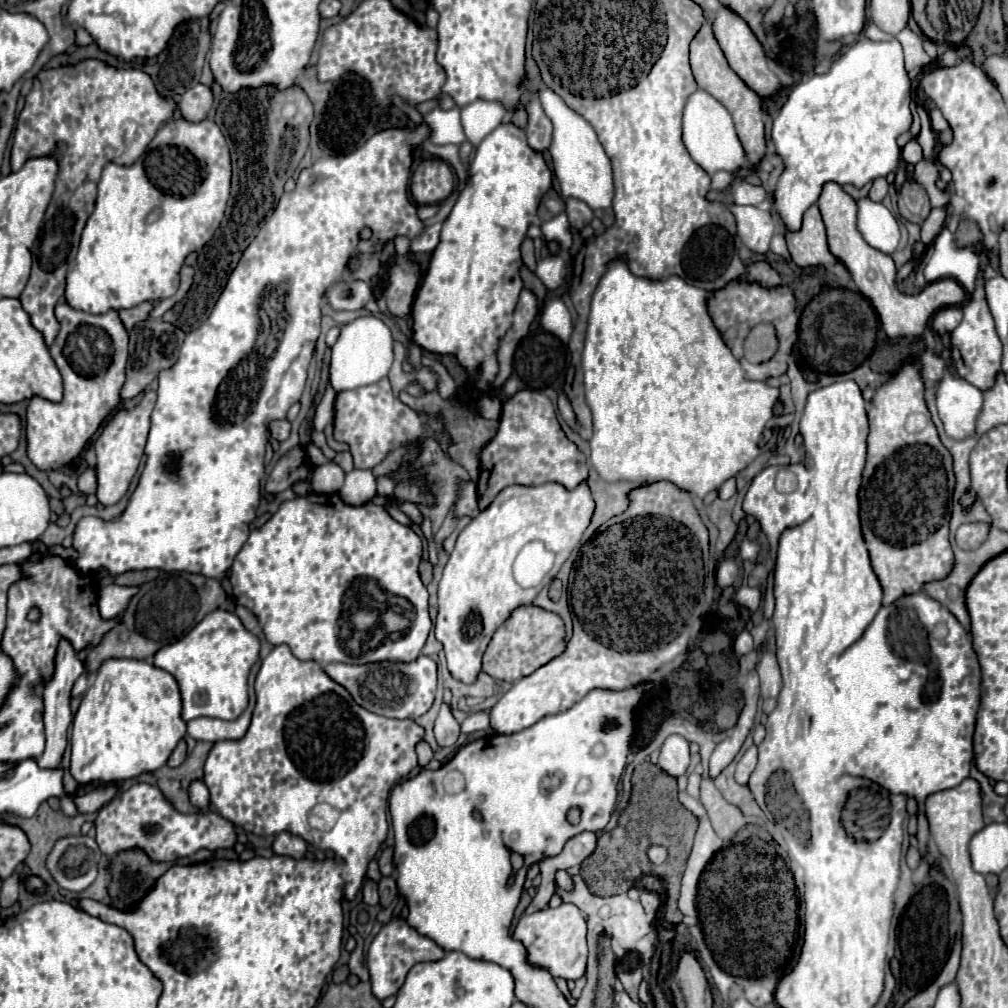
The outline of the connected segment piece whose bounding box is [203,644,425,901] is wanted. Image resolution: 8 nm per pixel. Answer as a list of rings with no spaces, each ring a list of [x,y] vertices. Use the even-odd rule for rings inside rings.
[[[285,644],[275,646],[263,660],[255,680],[255,694],[257,704],[245,738],[217,742],[205,762],[207,780],[203,778],[203,782],[209,788],[211,804],[225,820],[246,832],[262,836],[268,836],[264,832],[291,832],[301,836],[307,844],[339,856],[331,860],[335,860],[341,870],[344,896],[351,901],[363,885],[367,864],[387,838],[389,792],[417,766],[415,746],[423,740],[425,730],[413,720],[385,718],[361,708],[343,686],[337,686],[335,680],[329,678],[321,664],[295,658]],[[319,802],[329,802],[339,810],[339,820],[331,832],[313,830],[307,822],[309,810]]]

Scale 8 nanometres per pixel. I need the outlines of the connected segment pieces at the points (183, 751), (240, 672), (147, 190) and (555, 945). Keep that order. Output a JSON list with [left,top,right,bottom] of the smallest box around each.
[[169,740,187,768],[153,610,259,722],[65,118,231,314],[513,904,587,980]]

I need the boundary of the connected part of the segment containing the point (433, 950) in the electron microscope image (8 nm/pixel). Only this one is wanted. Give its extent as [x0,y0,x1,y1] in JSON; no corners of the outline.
[367,918,445,1000]

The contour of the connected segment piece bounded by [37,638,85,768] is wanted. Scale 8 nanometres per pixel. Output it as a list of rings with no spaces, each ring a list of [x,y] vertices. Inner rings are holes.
[[[61,638],[59,646],[57,646],[57,654],[55,654],[55,670],[53,670],[51,678],[45,682],[43,694],[41,694],[43,696],[43,724],[45,724],[47,746],[45,746],[45,752],[37,758],[37,762],[41,762],[41,766],[45,766],[45,768],[57,766],[57,762],[61,762],[63,750],[67,746],[67,726],[71,722],[71,710],[69,710],[71,688],[73,688],[75,680],[83,674],[83,670],[85,670],[83,662],[79,660],[71,642],[67,638]]]

